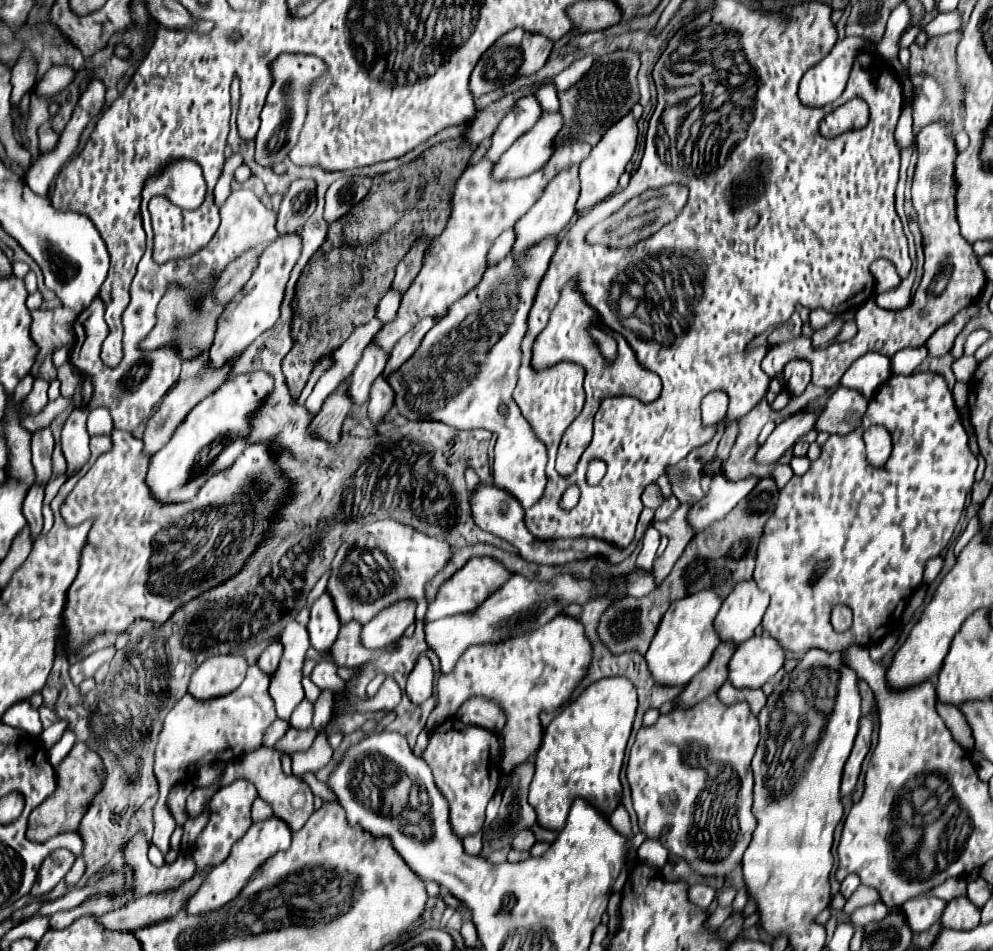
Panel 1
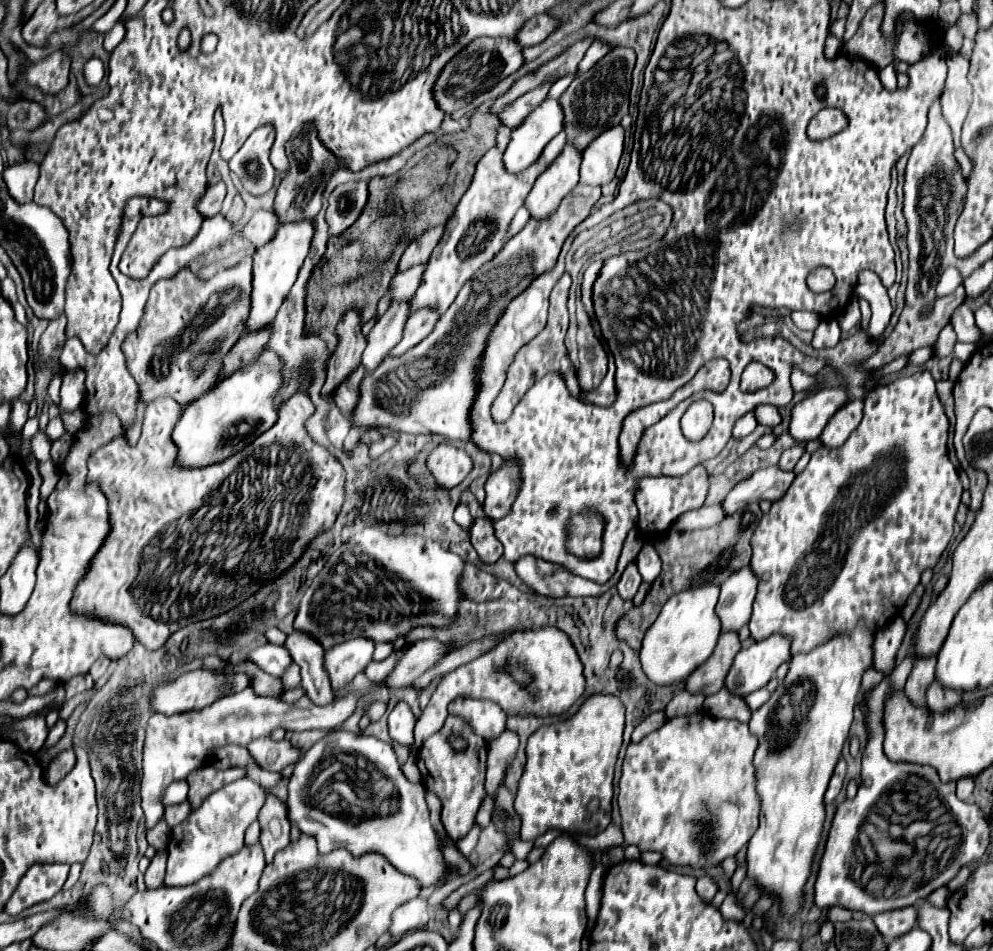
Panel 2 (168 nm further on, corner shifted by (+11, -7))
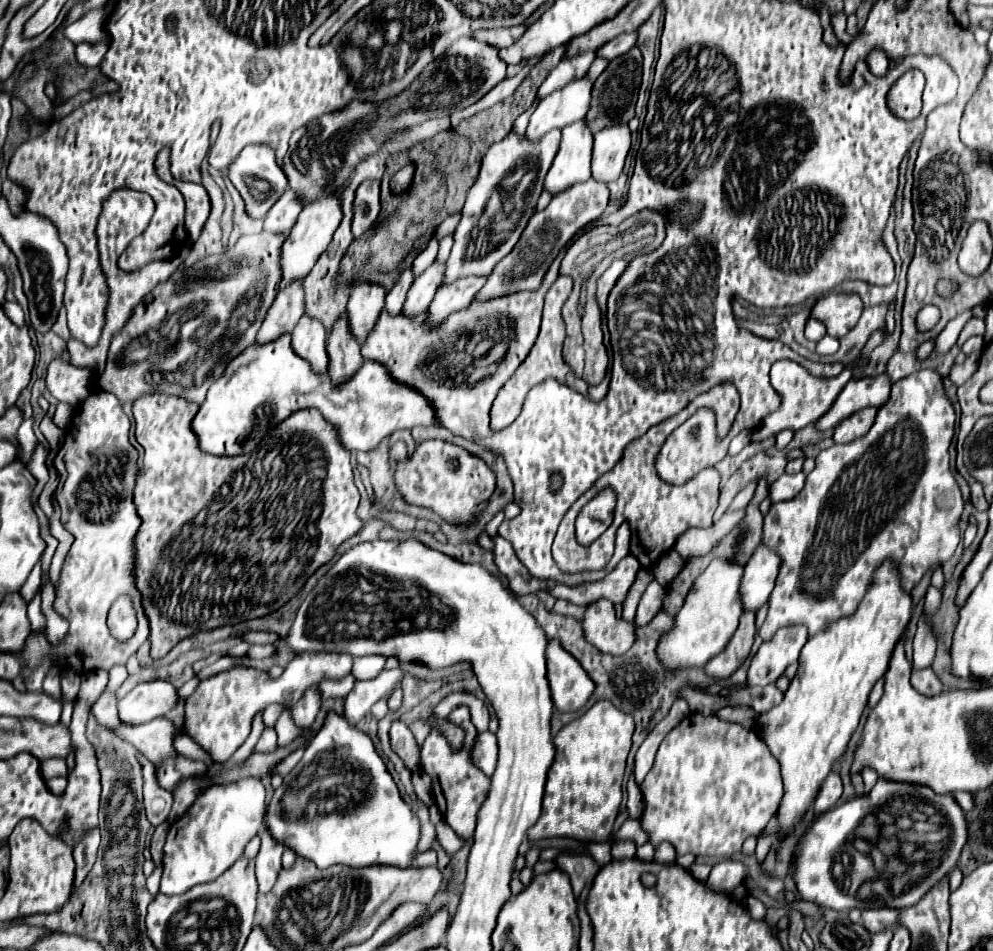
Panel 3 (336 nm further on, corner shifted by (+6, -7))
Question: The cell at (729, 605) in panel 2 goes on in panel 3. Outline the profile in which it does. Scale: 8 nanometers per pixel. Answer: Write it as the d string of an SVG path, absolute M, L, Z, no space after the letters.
M765 544L757 546L757 550L745 564L745 574L741 582L741 600L745 610L755 612L767 602L769 594L775 588L779 566L781 556L775 550Z

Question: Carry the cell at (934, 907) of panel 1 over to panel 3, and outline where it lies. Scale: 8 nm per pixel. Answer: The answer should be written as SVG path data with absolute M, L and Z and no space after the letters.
M869 908L869 910L863 910L861 912L861 920L863 920L863 926L869 932L885 930L885 926L897 928L897 910L889 910L889 908Z

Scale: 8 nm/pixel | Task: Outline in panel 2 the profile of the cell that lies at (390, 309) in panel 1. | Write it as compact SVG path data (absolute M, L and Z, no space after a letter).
M424 264L420 266L414 266L406 272L398 272L392 282L390 282L390 296L392 296L392 302L408 302L410 296L416 292L416 286L420 284L420 278L422 278L422 272L424 272Z

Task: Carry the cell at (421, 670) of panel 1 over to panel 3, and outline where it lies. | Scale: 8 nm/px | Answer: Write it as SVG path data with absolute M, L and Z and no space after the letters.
M395 720L389 730L389 736L391 736L391 750L405 762L405 766L409 770L417 768L419 766L419 746L411 730L403 722Z

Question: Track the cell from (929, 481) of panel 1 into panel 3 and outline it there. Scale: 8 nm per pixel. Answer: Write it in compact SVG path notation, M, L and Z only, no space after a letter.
M917 370L913 372L911 376L899 380L893 384L893 390L891 390L891 396L889 400L877 410L877 420L873 424L873 428L869 430L867 436L863 438L857 438L849 444L835 444L827 450L821 450L819 456L817 456L817 464L815 464L815 470L807 476L807 484L805 484L805 490L801 490L801 494L789 502L779 502L779 504L773 504L771 510L767 512L765 516L765 524L763 524L763 542L777 550L783 558L783 564L781 564L781 572L779 572L779 578L777 578L777 584L775 584L775 590L771 592L769 596L769 612L767 612L767 618L765 618L765 624L761 626L759 630L759 636L763 640L769 640L781 626L791 626L791 624L807 624L809 628L809 636L817 634L819 630L827 628L831 622L839 620L841 616L849 616L853 614L853 610L857 608L857 604L861 602L863 594L865 594L865 588L869 588L869 580L871 580L871 574L875 572L875 568L885 560L885 558L893 558L897 564L899 564L899 572L901 572L901 582L903 582L903 588L907 592L913 590L913 586L923 578L923 574L937 562L945 562L953 556L961 536L959 536L959 516L963 512L963 500L961 500L961 492L959 492L959 486L949 470L949 446L951 446L951 440L953 440L953 432L955 432L955 410L953 410L953 404L949 402L947 394L945 394L945 388L941 384L941 376L935 372L935 370Z

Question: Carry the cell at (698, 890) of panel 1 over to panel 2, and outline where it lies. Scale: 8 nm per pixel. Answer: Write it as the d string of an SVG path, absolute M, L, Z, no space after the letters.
M700 878L698 882L696 882L696 892L698 892L698 896L702 898L702 902L710 902L712 898L714 898L714 894L716 894L716 884L712 882L712 878Z

